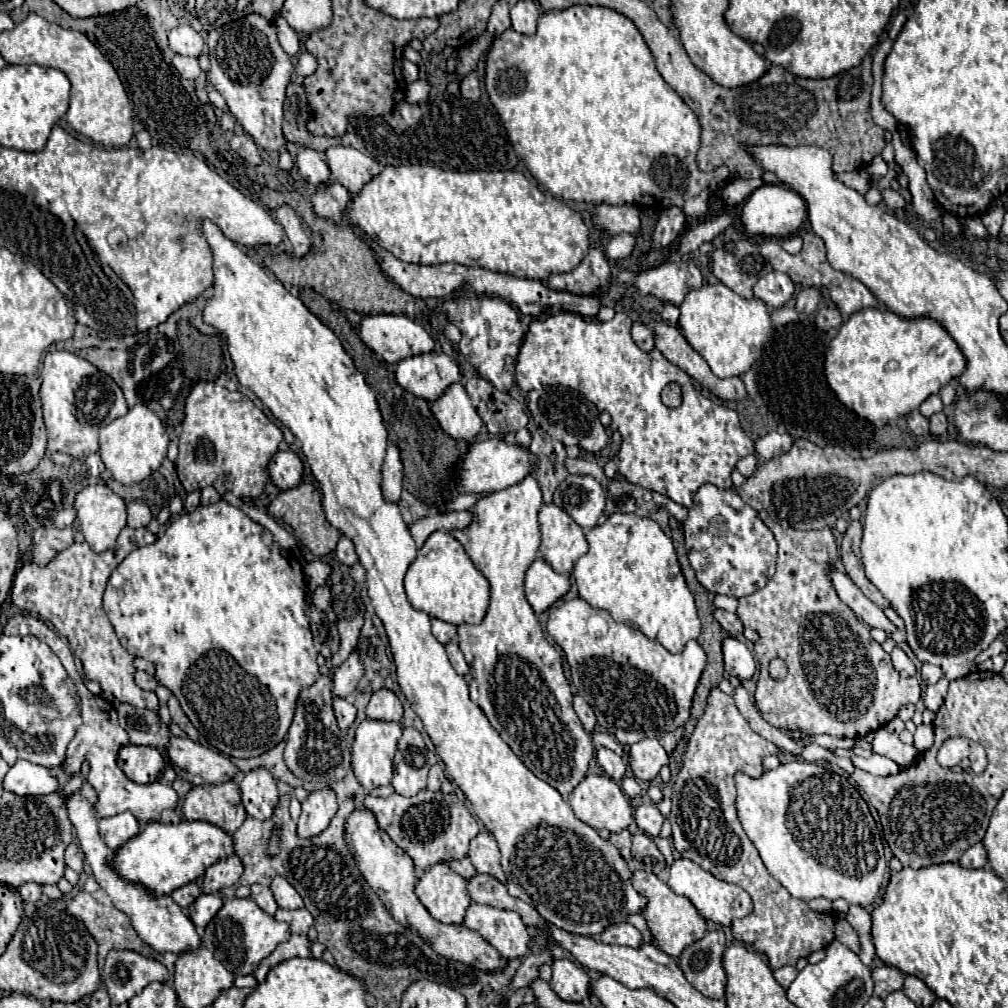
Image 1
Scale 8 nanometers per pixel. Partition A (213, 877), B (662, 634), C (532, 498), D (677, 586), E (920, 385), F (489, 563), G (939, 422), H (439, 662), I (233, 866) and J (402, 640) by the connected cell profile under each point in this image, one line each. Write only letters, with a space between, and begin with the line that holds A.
A I
B D
C F
E
G
H J

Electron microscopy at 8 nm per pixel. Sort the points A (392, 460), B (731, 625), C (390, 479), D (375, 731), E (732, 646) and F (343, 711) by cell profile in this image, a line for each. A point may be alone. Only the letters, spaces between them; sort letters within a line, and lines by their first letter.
A C
B
D
E
F

